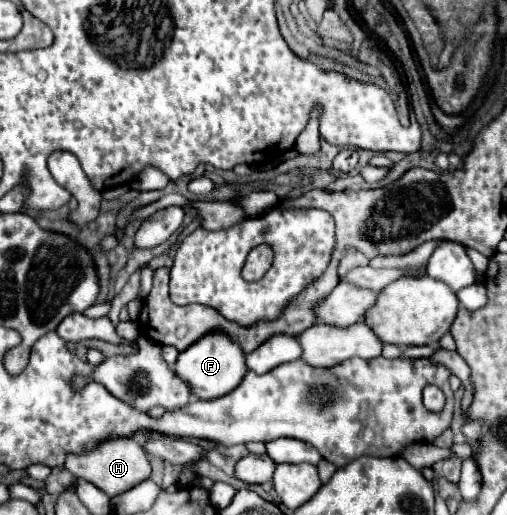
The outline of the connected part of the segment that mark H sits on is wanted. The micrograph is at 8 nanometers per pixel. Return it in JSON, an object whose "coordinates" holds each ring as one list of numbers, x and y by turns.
{"coordinates":[[108,438,96,444,90,452,80,455,69,454,64,462,64,468,68,468,76,478,90,480,110,498,134,488,136,484,144,482,150,476,148,456,134,438]]}

